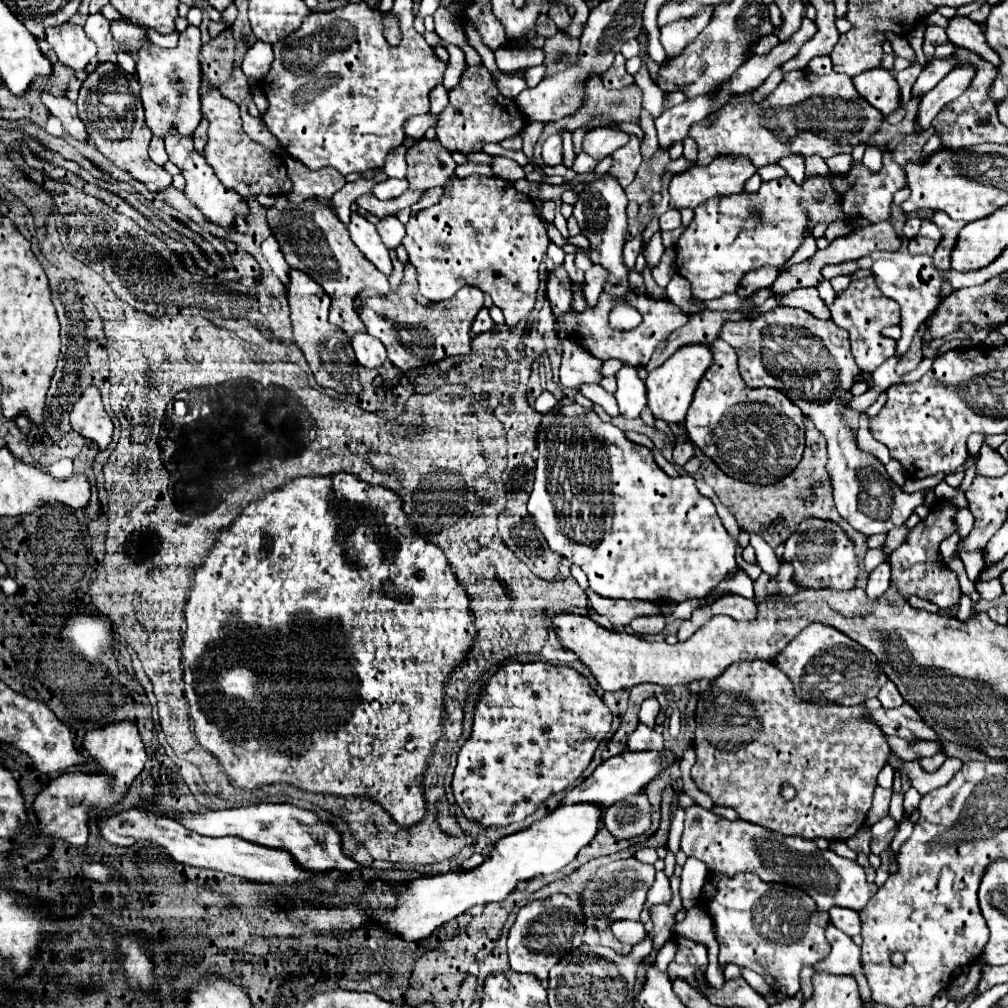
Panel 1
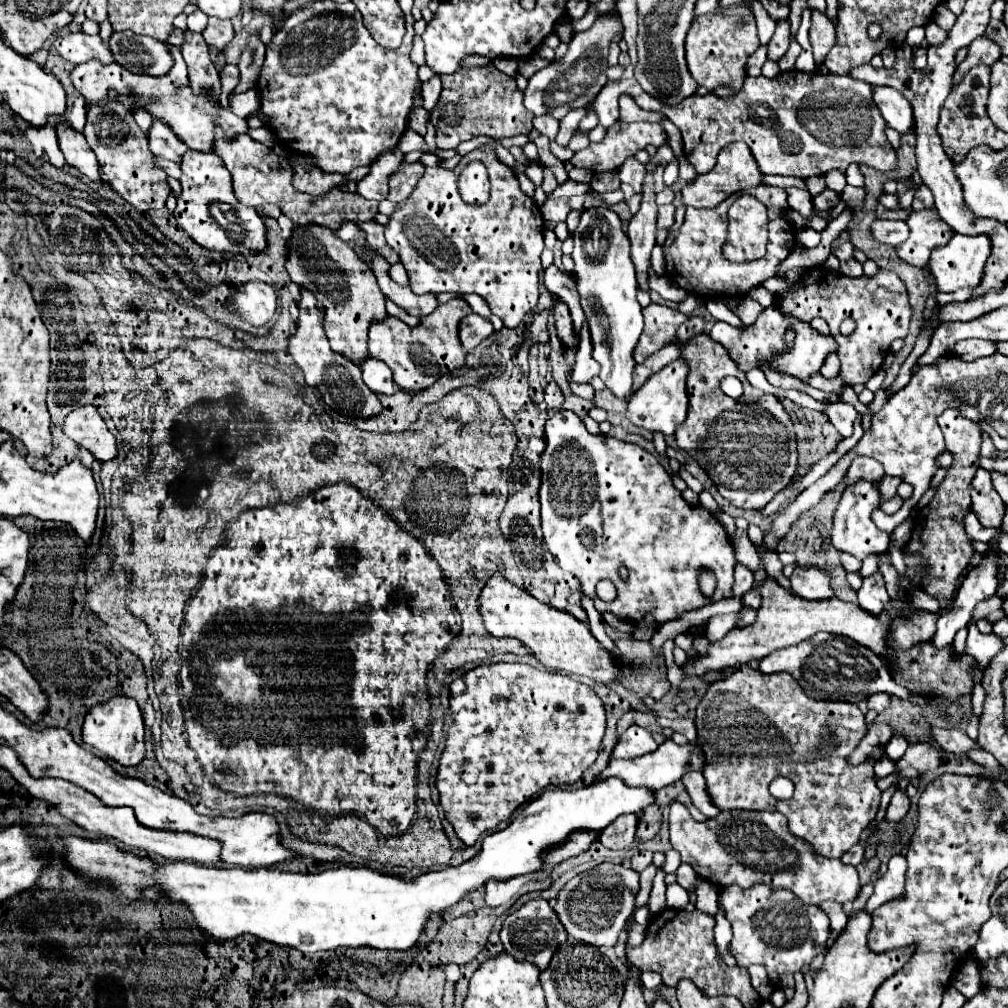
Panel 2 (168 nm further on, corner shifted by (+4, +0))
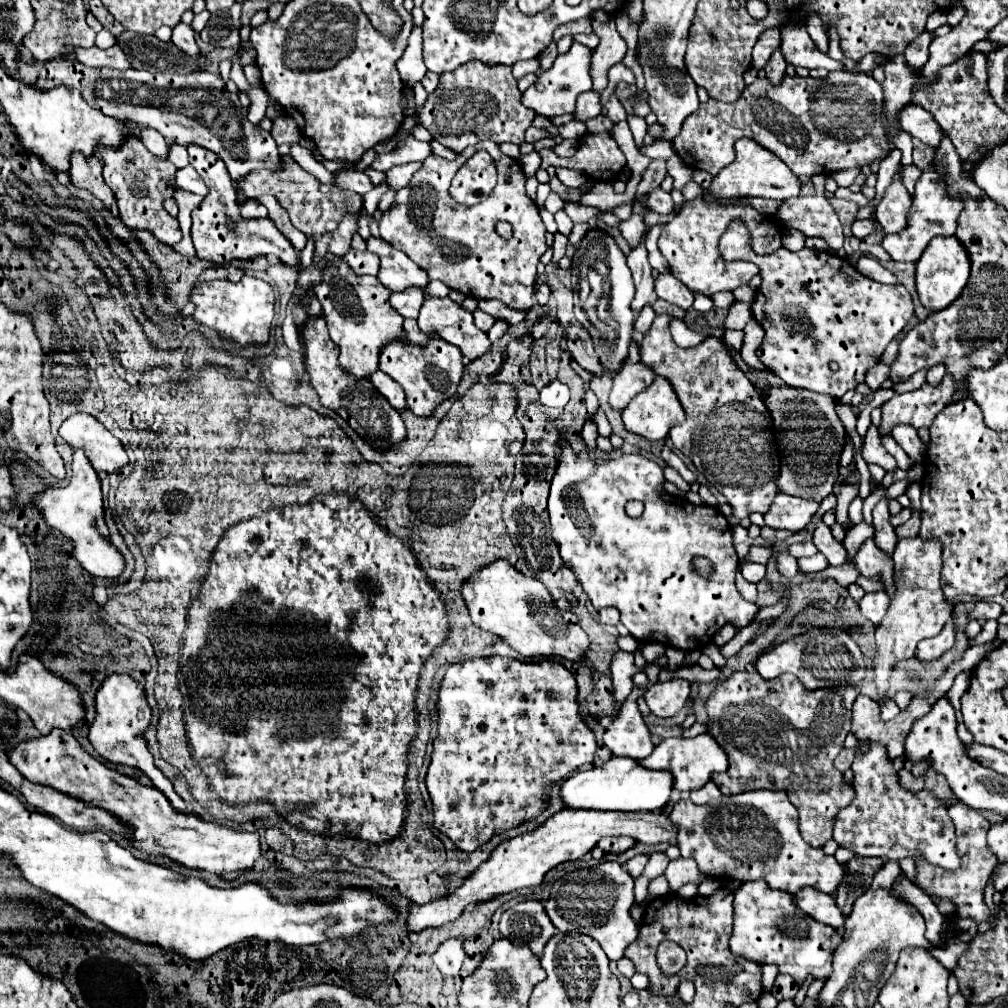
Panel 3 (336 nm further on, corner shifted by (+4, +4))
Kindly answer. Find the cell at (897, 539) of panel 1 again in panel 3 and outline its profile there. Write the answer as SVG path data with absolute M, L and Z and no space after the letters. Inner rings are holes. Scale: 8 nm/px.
M843 564L843 566L839 566L839 568L833 568L833 566L829 566L827 568L827 576L829 578L835 578L841 586L849 586L851 582L855 582L861 574L857 572L857 568L853 568L851 564Z

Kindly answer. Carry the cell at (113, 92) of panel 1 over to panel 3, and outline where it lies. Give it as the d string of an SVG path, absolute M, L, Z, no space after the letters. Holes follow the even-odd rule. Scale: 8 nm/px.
M127 136L125 144L119 148L97 146L97 154L103 162L103 178L115 192L123 222L133 230L151 230L163 244L177 244L181 240L179 222L163 208L163 200L173 196L177 168L169 160L159 160L155 154L151 154L137 136Z

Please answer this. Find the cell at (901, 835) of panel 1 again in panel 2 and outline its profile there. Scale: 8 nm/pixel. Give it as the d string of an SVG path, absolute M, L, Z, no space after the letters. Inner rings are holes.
M891 856L889 870L885 876L881 876L875 884L875 892L867 900L867 910L877 910L883 902L901 898L905 894L905 872L907 872L907 860L903 856Z

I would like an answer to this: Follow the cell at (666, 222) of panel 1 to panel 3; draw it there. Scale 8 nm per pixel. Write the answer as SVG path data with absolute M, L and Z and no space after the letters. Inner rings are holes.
M655 188L651 190L649 194L645 194L645 202L647 206L657 212L657 214L671 214L673 212L673 200L671 200L671 194L661 190L661 188Z

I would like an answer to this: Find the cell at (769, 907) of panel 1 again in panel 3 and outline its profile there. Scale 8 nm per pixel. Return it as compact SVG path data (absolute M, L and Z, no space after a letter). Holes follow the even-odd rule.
M763 880L759 882L743 882L733 892L735 914L733 914L733 936L731 936L731 952L739 958L753 960L757 964L775 964L781 974L793 976L797 984L803 984L811 974L819 980L829 976L831 968L831 952L841 940L841 934L805 914L797 908L795 898L789 892L773 890Z

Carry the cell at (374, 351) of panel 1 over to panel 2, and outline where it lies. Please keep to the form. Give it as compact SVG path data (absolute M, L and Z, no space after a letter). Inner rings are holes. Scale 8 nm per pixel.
M367 358L365 364L361 364L361 372L363 372L363 382L375 392L375 394L385 394L391 396L397 392L397 384L393 382L393 376L389 372L389 366L381 360L375 358Z

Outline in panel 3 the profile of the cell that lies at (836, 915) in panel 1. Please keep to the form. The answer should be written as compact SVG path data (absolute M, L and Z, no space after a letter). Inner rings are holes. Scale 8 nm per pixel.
M803 888L801 892L795 894L797 906L805 910L805 914L813 916L817 922L829 924L833 928L841 928L845 922L843 912L837 908L833 896L817 892L815 888Z

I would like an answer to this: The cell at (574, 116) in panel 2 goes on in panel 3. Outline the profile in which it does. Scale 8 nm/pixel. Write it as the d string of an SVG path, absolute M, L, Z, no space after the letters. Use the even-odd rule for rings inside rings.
M589 90L589 92L583 92L579 98L577 98L577 108L573 112L575 120L581 120L581 122L587 122L595 116L601 114L601 100L599 100L599 94Z

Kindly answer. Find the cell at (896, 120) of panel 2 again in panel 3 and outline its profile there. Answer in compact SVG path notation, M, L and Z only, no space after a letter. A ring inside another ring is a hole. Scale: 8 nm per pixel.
M919 104L903 106L897 114L897 122L907 134L919 138L921 142L925 142L929 146L937 146L937 140L941 140L941 136L943 136L941 128L937 128L933 116L929 116L929 112Z

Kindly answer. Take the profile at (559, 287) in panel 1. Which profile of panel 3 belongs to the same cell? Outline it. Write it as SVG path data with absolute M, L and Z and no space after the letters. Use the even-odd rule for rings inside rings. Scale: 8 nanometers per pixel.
M569 324L565 326L565 332L567 332L567 350L571 352L573 360L579 362L579 366L583 366L585 370L601 376L603 374L603 368L597 360L597 354L593 350L593 342L591 342L591 336L585 328L581 328L579 324Z

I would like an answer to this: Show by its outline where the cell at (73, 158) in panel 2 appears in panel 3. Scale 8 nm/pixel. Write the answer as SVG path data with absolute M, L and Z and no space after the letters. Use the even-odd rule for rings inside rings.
M73 152L71 154L69 176L71 176L71 182L75 186L93 192L97 198L103 200L103 204L107 208L113 206L115 196L113 196L111 188L105 184L103 176L101 176L101 160L95 154L93 156L85 156L81 152Z

